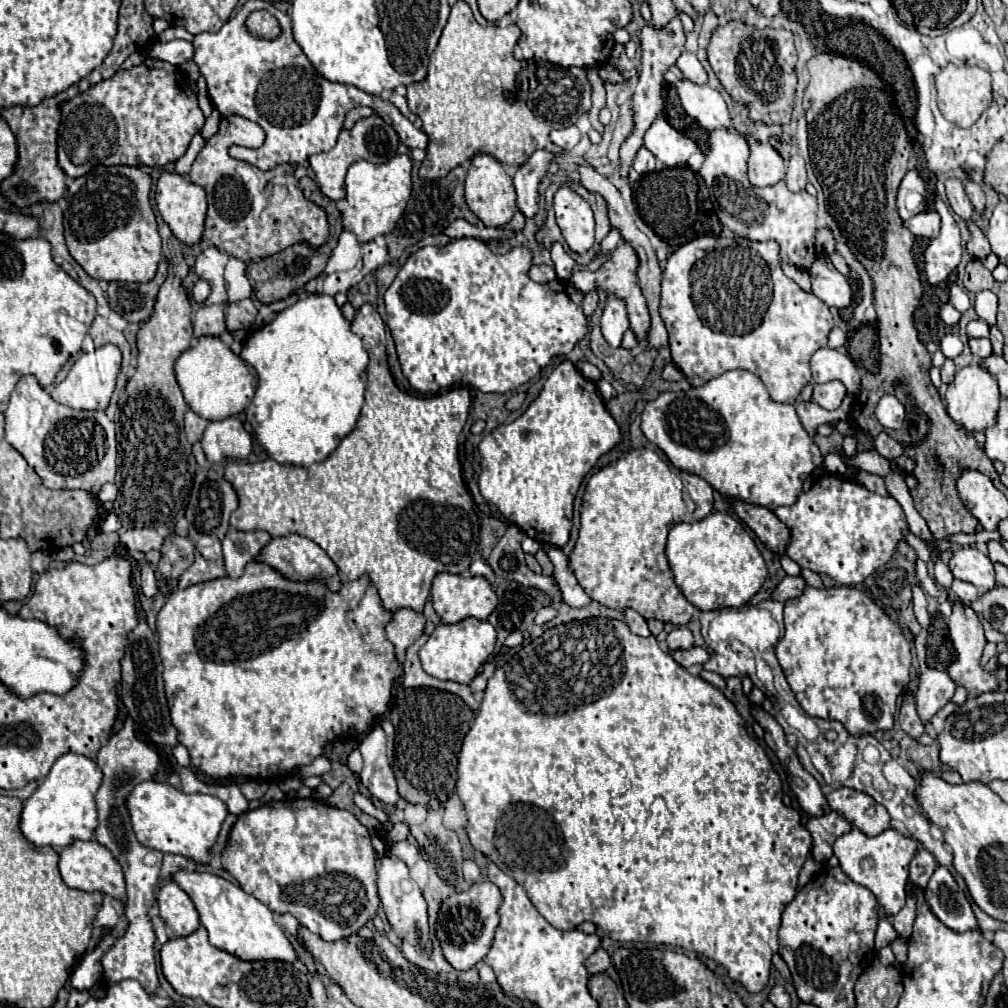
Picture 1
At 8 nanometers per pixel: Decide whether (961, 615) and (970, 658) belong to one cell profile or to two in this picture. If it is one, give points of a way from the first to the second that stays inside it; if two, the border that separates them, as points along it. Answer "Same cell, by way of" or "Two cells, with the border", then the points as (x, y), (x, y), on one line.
Same cell, by way of (960, 637)

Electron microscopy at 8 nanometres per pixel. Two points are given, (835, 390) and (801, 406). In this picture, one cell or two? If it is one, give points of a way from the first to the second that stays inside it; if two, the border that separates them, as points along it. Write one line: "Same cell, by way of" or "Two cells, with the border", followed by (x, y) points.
Two cells, with the border (811, 400), (814, 400), (824, 409), (834, 410), (841, 407), (843, 400), (848, 397)

